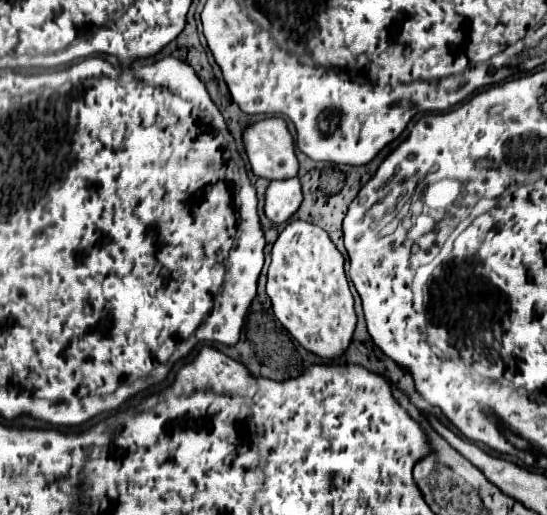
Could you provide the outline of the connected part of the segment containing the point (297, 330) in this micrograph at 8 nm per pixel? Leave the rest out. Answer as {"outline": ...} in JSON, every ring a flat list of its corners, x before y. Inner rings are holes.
{"outline":[[308,221,286,225,272,247,266,291,274,315,304,349,328,359,346,351,356,327,354,299,344,275,344,257,322,227]]}

